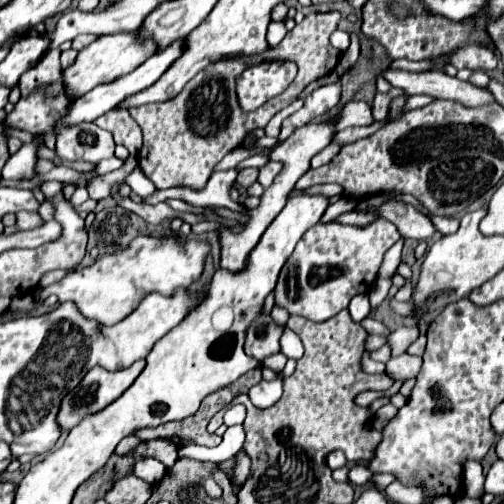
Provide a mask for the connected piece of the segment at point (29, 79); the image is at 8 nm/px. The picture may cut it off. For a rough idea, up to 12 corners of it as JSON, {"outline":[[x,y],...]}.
{"outline":[[60,49],[20,77],[22,97],[6,123],[46,135],[70,99],[62,87]]}

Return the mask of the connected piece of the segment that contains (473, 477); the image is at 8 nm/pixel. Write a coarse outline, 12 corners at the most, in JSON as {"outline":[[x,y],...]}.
{"outline":[[464,465],[464,495],[480,497],[484,491],[482,465]]}

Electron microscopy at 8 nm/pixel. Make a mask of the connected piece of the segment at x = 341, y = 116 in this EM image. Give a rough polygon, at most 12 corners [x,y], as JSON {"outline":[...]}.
{"outline":[[346,103],[336,116],[336,131],[374,122],[370,105]]}

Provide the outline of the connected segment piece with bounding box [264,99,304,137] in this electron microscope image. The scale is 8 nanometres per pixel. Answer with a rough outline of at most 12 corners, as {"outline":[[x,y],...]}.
{"outline":[[296,101],[290,107],[276,113],[264,127],[268,137],[278,137],[282,121],[298,111],[304,101]]}

